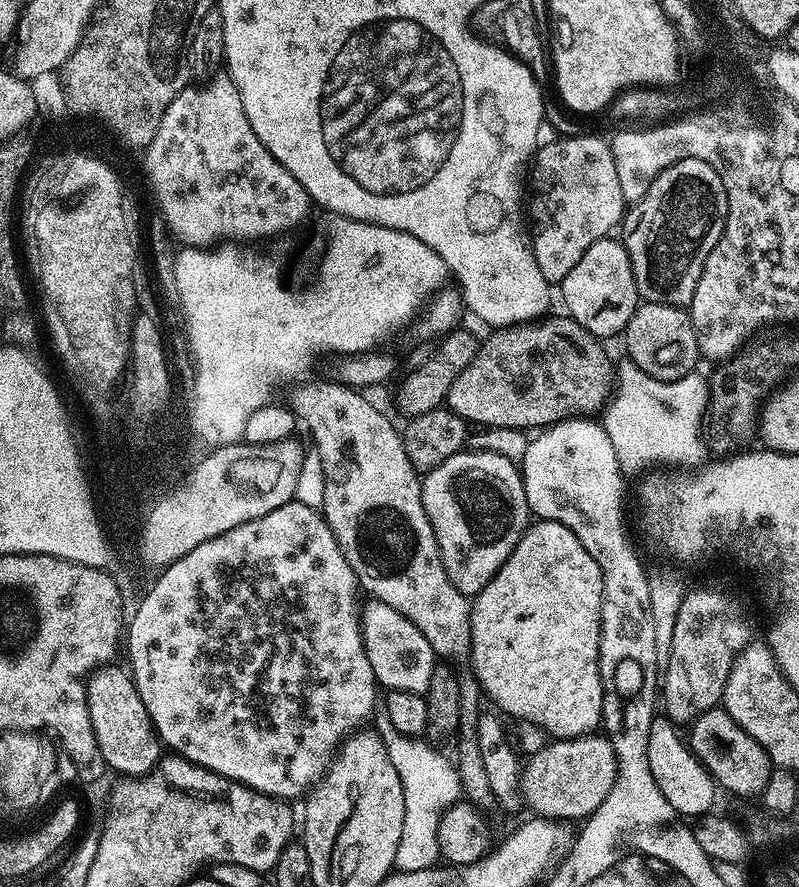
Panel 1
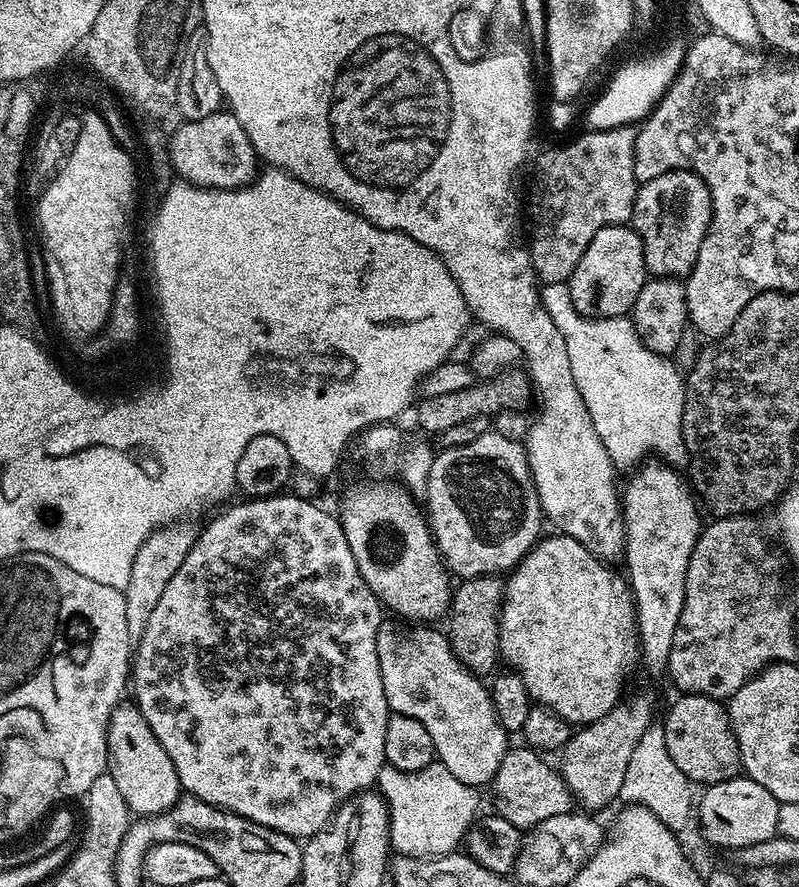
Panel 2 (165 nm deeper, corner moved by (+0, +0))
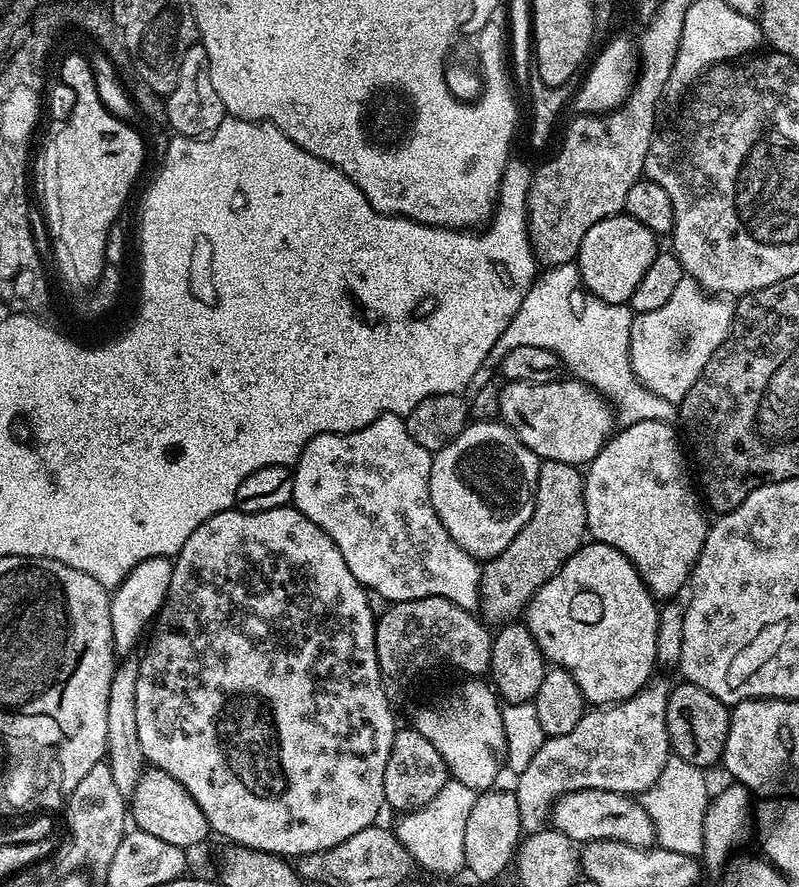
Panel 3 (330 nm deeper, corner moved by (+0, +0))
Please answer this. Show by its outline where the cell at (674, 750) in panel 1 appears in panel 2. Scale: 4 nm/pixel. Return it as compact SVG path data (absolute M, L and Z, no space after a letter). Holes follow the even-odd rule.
M656 460L651 462L654 463L643 463L622 488L623 559L628 560L626 580L636 605L636 635L642 668L644 664L650 675L663 677L674 646L674 630L678 630L678 618L682 618L690 554L701 534L702 523L701 509L685 479L683 482L673 467Z

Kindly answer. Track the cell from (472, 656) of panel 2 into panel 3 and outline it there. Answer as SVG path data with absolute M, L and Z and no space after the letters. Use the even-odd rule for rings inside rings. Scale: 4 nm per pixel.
M546 460L540 466L540 483L536 490L536 510L531 520L505 552L492 557L480 573L482 612L492 620L512 622L525 611L529 600L535 596L551 576L585 543L586 510L584 509L585 477L579 467Z

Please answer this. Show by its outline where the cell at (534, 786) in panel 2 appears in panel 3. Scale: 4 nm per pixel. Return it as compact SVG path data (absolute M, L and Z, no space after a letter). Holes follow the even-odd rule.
M578 790L561 796L552 805L550 824L555 831L569 836L574 842L617 840L635 848L651 848L657 843L654 822L639 799L623 792L610 790Z

